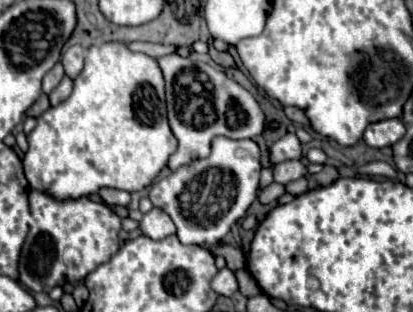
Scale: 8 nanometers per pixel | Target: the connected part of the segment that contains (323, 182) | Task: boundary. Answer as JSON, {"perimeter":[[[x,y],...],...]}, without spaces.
{"perimeter":[[[323,166],[319,174],[309,176],[309,188],[319,188],[319,186],[329,186],[339,178],[339,170],[335,166]]]}

